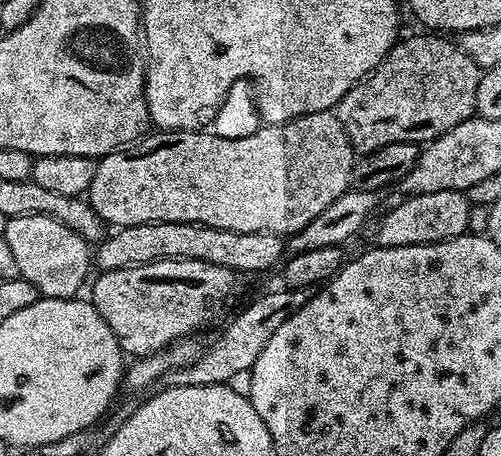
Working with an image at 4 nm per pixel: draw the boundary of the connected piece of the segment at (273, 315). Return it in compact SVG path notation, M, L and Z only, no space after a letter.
M281 286L280 291L268 291L265 295L257 297L253 303L248 303L224 328L220 331L220 336L213 341L209 347L205 346L197 355L194 361L190 361L181 367L173 367L172 370L162 376L164 387L201 387L202 385L227 384L230 377L235 377L237 373L251 371L254 361L266 349L266 344L270 337L286 320L294 317L302 305L306 305L310 294L306 287L286 287Z

